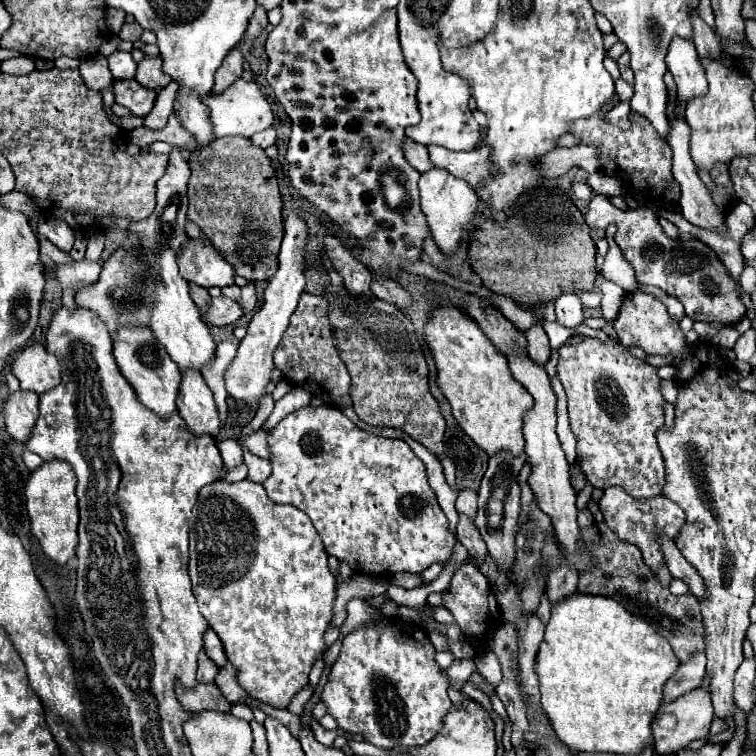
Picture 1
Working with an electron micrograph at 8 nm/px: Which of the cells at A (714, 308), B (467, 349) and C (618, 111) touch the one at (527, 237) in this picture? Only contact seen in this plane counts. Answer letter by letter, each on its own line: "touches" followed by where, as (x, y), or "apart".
A: touches (587, 224)
B: apart
C: apart

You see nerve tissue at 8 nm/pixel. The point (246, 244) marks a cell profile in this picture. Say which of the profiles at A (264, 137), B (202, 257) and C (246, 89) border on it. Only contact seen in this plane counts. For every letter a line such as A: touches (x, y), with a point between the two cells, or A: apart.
A: touches (256, 145)
B: touches (220, 253)
C: touches (233, 135)

